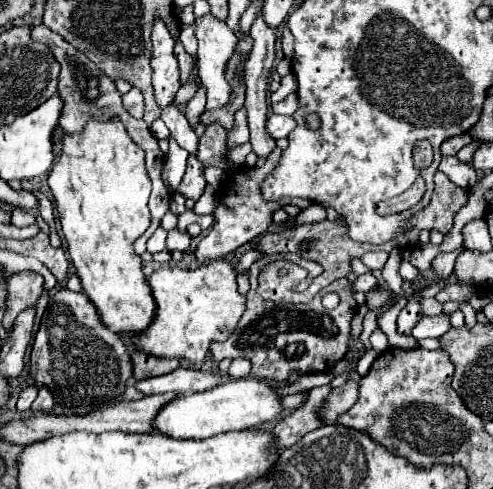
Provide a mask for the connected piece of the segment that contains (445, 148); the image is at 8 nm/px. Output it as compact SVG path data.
M466 132L466 134L460 134L460 136L452 136L452 138L448 138L448 140L442 142L440 152L442 152L444 156L454 156L460 148L464 148L466 144L470 144L470 140L472 140L472 136L470 136L468 132Z

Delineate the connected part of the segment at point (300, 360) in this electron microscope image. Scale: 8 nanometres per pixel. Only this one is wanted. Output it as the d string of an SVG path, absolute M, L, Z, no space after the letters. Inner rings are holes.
M262 258L250 266L250 290L246 294L246 300L248 300L246 312L226 342L210 344L210 352L214 360L220 362L224 358L230 358L230 360L248 358L252 362L250 376L278 380L278 382L284 382L290 370L324 372L326 362L328 362L328 370L332 370L332 366L344 358L350 342L350 324L356 310L356 300L354 300L350 282L346 278L334 280L314 296L312 304L266 302L256 294L256 286L258 286L256 278L264 264L266 262ZM328 292L336 292L340 296L340 304L334 310L326 310L320 304L322 296Z

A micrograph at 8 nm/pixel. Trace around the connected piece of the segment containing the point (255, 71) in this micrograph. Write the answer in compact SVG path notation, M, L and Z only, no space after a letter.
M262 12L258 14L258 18L252 24L250 36L254 40L252 46L252 54L244 66L244 84L246 84L246 110L248 110L248 126L250 126L250 144L252 150L266 158L274 148L276 148L276 140L266 132L266 116L268 116L268 80L270 80L270 70L274 66L274 58L276 58L276 40L278 40L278 28L270 28L264 20L262 20Z

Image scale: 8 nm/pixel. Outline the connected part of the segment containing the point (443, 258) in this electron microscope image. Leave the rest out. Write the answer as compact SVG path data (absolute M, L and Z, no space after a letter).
M464 248L456 250L456 252L450 252L450 254L440 254L440 256L438 256L438 258L432 262L434 272L436 272L438 276L442 276L442 278L448 278L448 276L452 274L454 262L456 262L456 258L458 258L458 254L460 254L462 250L464 250Z

